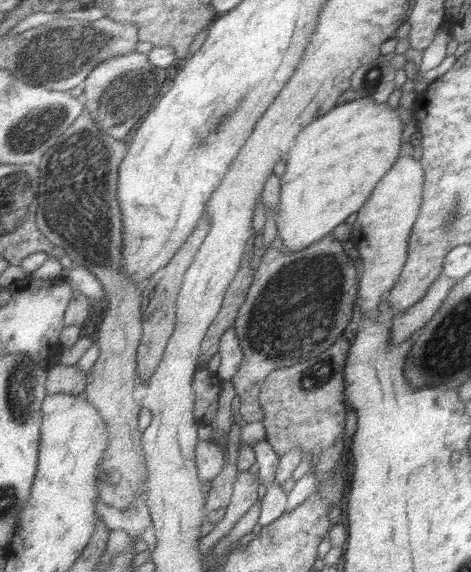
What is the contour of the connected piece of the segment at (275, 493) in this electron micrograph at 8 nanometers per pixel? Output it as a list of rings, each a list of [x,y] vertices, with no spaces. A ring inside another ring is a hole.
[[[258,441],[258,443],[254,443],[252,451],[254,451],[256,463],[258,463],[258,479],[262,481],[258,523],[262,527],[266,527],[286,513],[288,491],[286,491],[286,487],[274,483],[274,475],[278,471],[280,457],[270,449],[270,445],[266,441]]]

